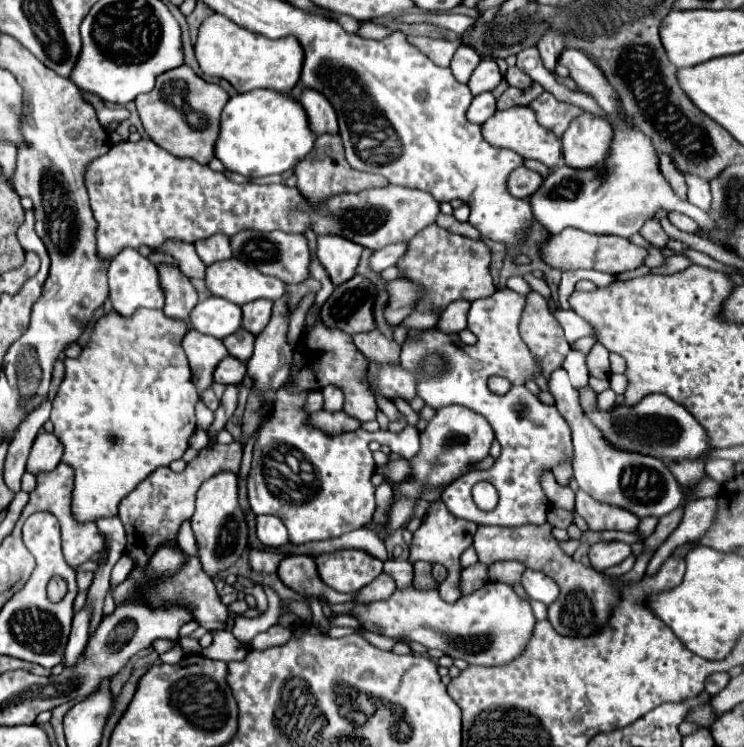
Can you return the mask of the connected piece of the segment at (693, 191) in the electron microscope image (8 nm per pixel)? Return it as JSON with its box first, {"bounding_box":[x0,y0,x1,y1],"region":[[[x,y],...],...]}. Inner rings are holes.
{"bounding_box":[687,175,711,211],"region":[[[687,175],[687,187],[689,187],[689,203],[697,205],[699,209],[703,211],[711,211],[711,191],[709,191],[709,183],[703,183],[703,179],[699,177],[693,177],[693,175]]]}

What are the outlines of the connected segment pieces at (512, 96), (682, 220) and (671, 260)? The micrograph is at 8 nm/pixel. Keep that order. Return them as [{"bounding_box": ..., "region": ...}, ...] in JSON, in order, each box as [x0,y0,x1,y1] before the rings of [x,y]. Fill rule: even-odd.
[{"bounding_box":[497,83,543,109],"region":[[[533,83],[529,89],[513,89],[509,87],[501,99],[497,101],[497,109],[511,109],[517,105],[527,105],[531,103],[535,97],[539,97],[543,93],[543,87],[539,83]]]},{"bounding_box":[673,213,697,233],"region":[[[673,213],[673,225],[681,231],[687,231],[687,233],[693,233],[697,229],[697,223],[683,213]]]},{"bounding_box":[652,254,691,274],"region":[[[676,254],[672,257],[665,258],[663,267],[652,269],[654,274],[674,274],[682,271],[691,265],[690,259],[683,255]]]}]

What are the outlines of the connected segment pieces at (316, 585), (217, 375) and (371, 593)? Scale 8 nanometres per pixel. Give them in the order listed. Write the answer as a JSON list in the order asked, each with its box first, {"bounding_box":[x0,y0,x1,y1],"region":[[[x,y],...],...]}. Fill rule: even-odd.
[{"bounding_box":[277,555,347,603],"region":[[[285,555],[277,567],[279,579],[297,593],[303,595],[325,595],[329,603],[345,603],[347,595],[327,587],[317,573],[315,559],[311,555]]]},{"bounding_box":[213,357,247,385],"region":[[[225,357],[215,373],[213,373],[213,379],[215,383],[223,383],[223,385],[229,385],[229,383],[241,383],[243,377],[247,373],[247,367],[245,363],[241,363],[239,359],[233,359],[233,357]]]},{"bounding_box":[357,575,396,603],"region":[[[379,575],[379,579],[375,579],[375,583],[371,583],[371,587],[363,587],[357,595],[357,603],[371,603],[371,601],[379,601],[379,599],[389,599],[389,595],[396,589],[393,579],[389,579],[389,575]]]}]

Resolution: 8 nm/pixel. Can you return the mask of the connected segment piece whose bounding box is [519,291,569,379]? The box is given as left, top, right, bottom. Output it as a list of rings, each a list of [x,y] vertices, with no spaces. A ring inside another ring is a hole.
[[[539,293],[527,295],[527,305],[519,323],[519,333],[531,355],[541,367],[541,373],[548,379],[557,367],[563,365],[569,343],[563,335],[561,325],[551,315],[547,301]]]

